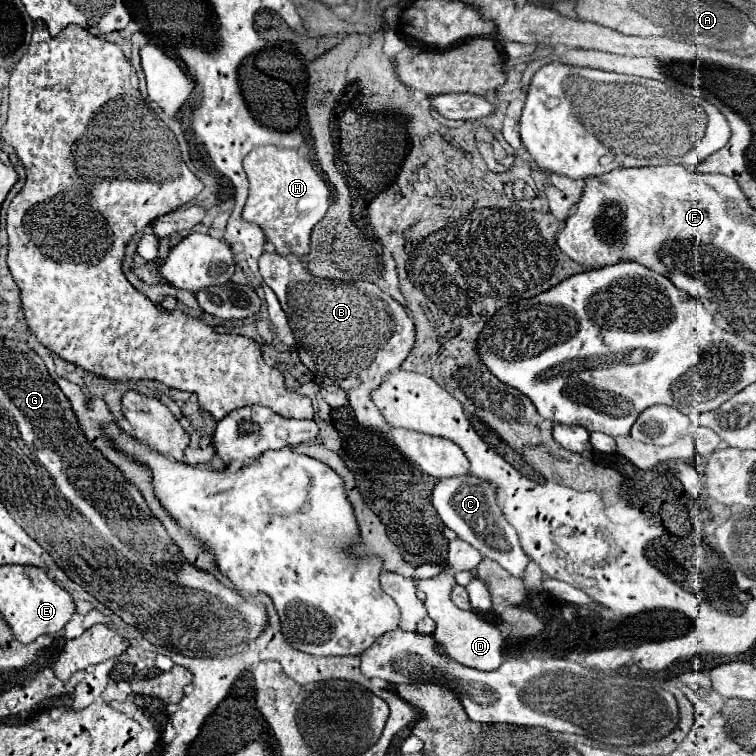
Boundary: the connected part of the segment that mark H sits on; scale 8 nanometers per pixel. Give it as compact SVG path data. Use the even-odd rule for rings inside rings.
M258 146L244 158L244 170L250 182L250 194L244 206L244 220L262 228L266 240L274 246L276 254L308 254L310 232L322 220L330 206L330 190L324 178L314 170L308 158L300 156L294 148Z

